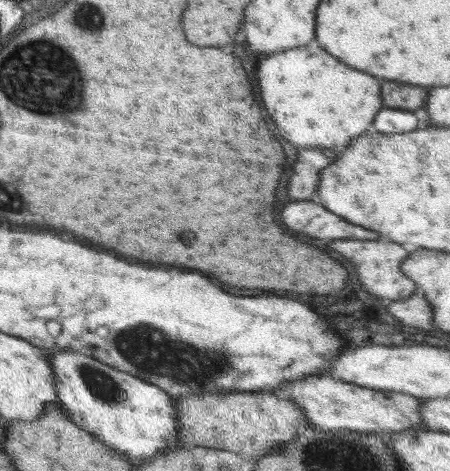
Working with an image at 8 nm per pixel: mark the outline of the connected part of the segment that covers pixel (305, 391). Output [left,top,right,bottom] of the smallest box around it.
[273,374,422,432]

